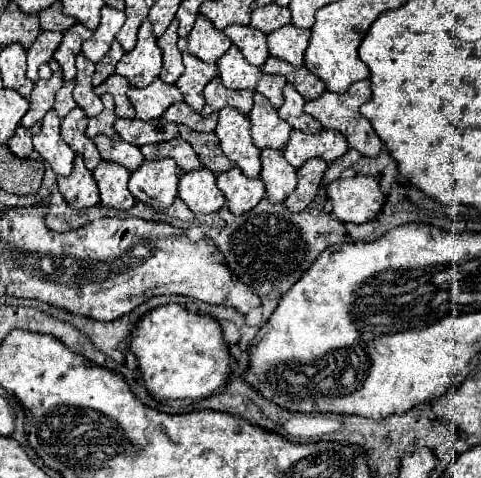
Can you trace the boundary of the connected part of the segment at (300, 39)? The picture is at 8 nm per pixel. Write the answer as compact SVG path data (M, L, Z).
M287 24L285 28L279 28L271 34L267 34L269 54L281 60L287 60L293 66L303 66L303 56L309 44L311 30L297 28L293 24Z

